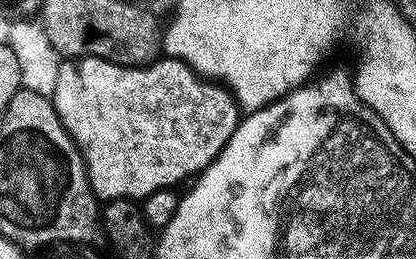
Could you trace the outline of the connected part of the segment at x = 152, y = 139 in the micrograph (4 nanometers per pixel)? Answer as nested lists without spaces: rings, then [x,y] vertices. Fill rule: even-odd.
[[[83,56],[83,58],[68,58],[60,62],[57,73],[57,85],[50,96],[51,104],[55,107],[57,117],[62,121],[63,127],[71,135],[75,142],[75,148],[81,153],[83,164],[87,166],[87,180],[96,199],[106,201],[109,199],[133,199],[141,201],[149,193],[166,187],[175,189],[182,179],[190,180],[205,170],[213,160],[225,149],[229,137],[237,129],[241,118],[241,108],[235,101],[235,96],[226,87],[206,78],[200,77],[188,63],[182,63],[179,59],[159,57],[154,62],[141,67],[124,67],[121,64],[110,63],[108,60],[99,59],[96,56]]]

